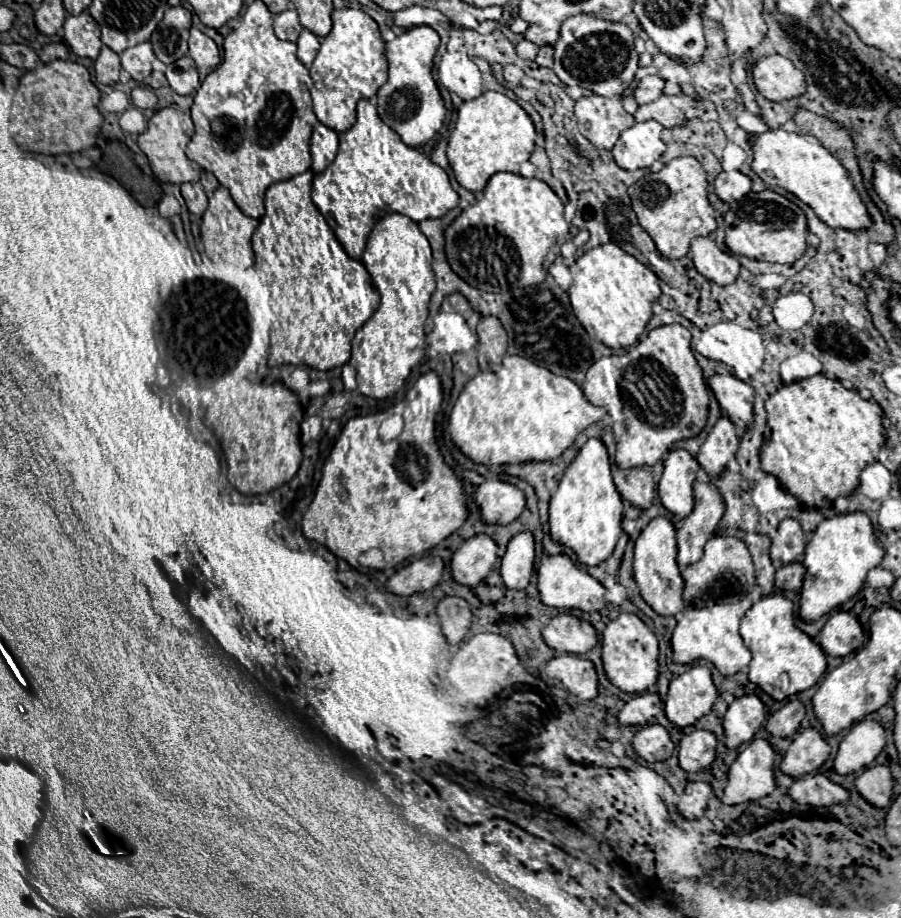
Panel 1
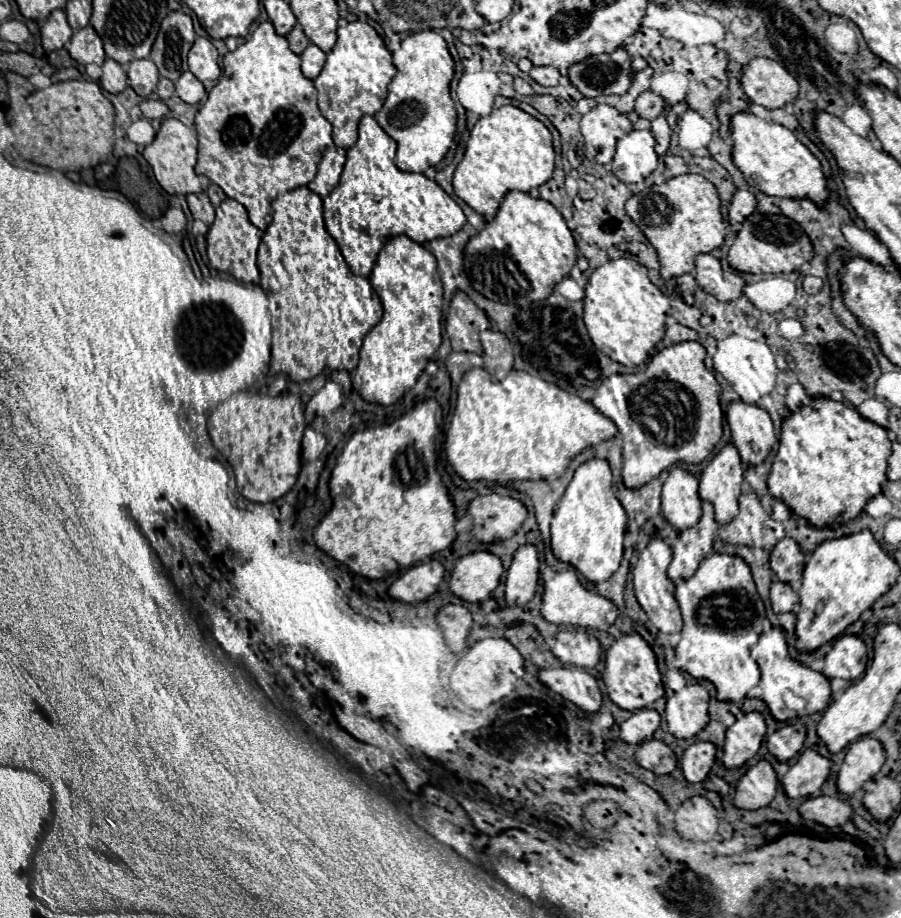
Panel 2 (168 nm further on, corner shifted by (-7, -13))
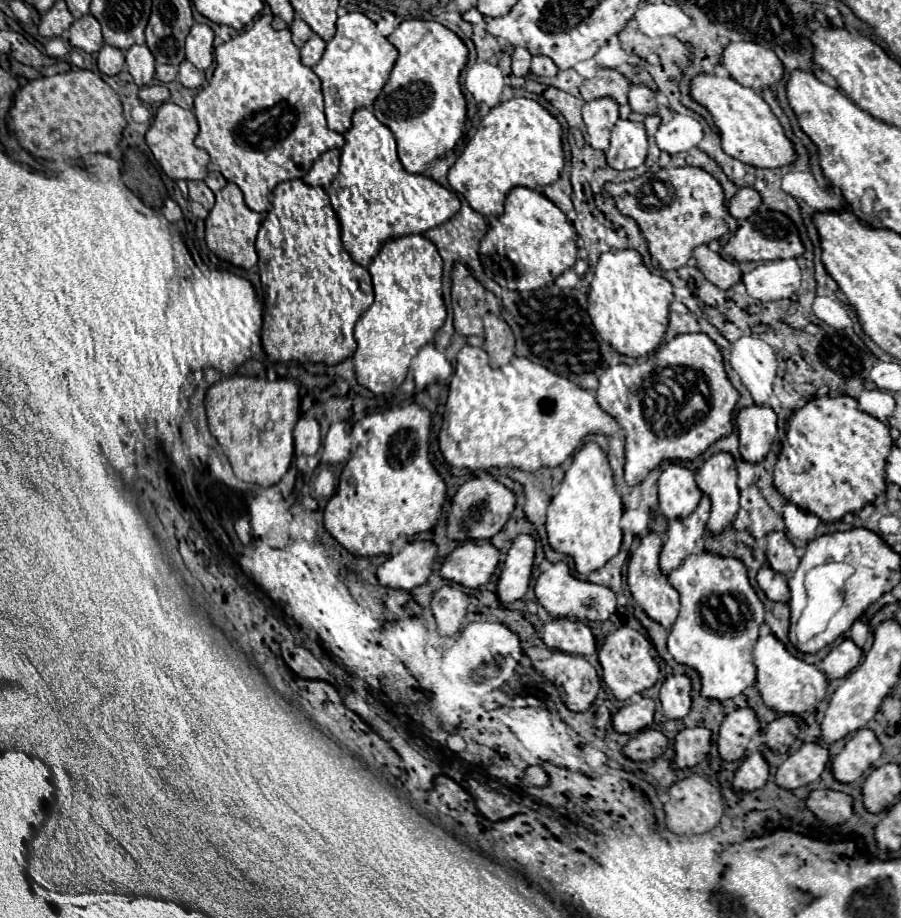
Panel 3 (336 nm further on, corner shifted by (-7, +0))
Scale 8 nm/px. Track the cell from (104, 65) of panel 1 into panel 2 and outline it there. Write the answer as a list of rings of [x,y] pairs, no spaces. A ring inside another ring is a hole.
[[[106,58],[104,66],[102,66],[104,74],[100,78],[100,84],[106,92],[110,94],[120,94],[126,86],[128,86],[128,76],[126,76],[126,70],[122,64],[118,64],[116,60],[112,58]]]

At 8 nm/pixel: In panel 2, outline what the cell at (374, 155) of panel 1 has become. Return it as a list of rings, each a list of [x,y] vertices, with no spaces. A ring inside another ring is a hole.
[[[364,116],[360,120],[358,142],[346,150],[346,164],[340,176],[340,184],[324,198],[326,230],[336,240],[350,270],[358,276],[370,276],[380,248],[392,236],[406,234],[414,242],[424,244],[434,238],[450,236],[452,232],[458,232],[466,224],[466,216],[462,208],[444,192],[442,186],[438,186],[434,180],[428,180],[424,174],[402,172],[394,164],[394,158],[396,158],[396,142],[378,126],[378,122],[372,116]]]

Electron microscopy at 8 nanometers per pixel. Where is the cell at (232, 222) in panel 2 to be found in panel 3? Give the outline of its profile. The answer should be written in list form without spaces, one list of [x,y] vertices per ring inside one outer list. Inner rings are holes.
[[[228,183],[218,193],[218,199],[206,217],[206,245],[216,257],[220,257],[236,267],[250,269],[258,261],[256,251],[254,251],[254,241],[256,241],[256,233],[260,229],[260,223],[262,223],[262,215],[252,211],[244,203],[244,197],[242,197],[242,191],[238,189],[238,185]]]

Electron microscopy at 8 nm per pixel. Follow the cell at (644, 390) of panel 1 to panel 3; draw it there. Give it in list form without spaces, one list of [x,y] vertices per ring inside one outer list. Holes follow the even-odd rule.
[[[686,333],[674,337],[670,343],[658,347],[644,363],[638,365],[616,365],[608,367],[600,377],[600,387],[596,401],[598,405],[612,415],[626,433],[626,465],[624,479],[626,483],[638,485],[646,475],[656,469],[666,459],[676,461],[694,461],[698,459],[712,443],[732,433],[732,413],[740,393],[730,383],[724,371],[724,359],[720,347],[704,333]]]

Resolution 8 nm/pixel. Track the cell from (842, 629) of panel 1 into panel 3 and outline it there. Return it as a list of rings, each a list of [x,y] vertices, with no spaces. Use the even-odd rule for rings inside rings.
[[[844,639],[840,645],[836,645],[822,661],[822,671],[828,679],[840,679],[846,677],[862,659],[860,647],[854,645],[854,641]]]

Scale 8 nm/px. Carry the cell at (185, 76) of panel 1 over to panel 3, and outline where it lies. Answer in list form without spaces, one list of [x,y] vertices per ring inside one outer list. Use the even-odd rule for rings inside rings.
[[[182,61],[178,71],[178,81],[188,89],[198,89],[204,83],[204,71],[196,69],[190,61]]]

